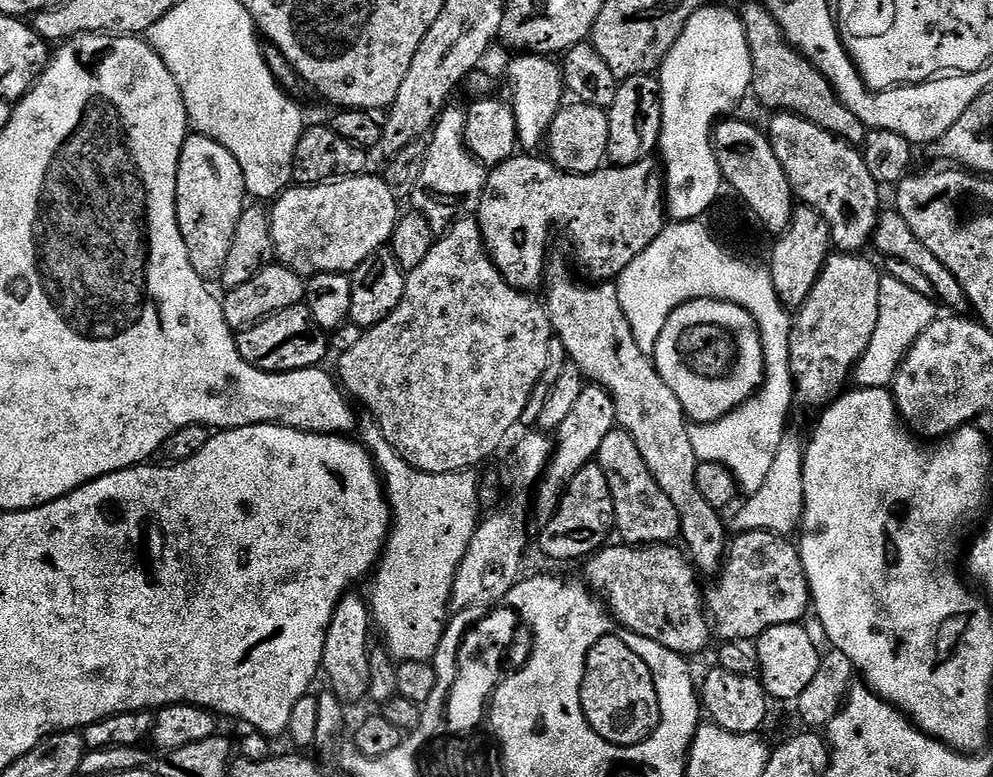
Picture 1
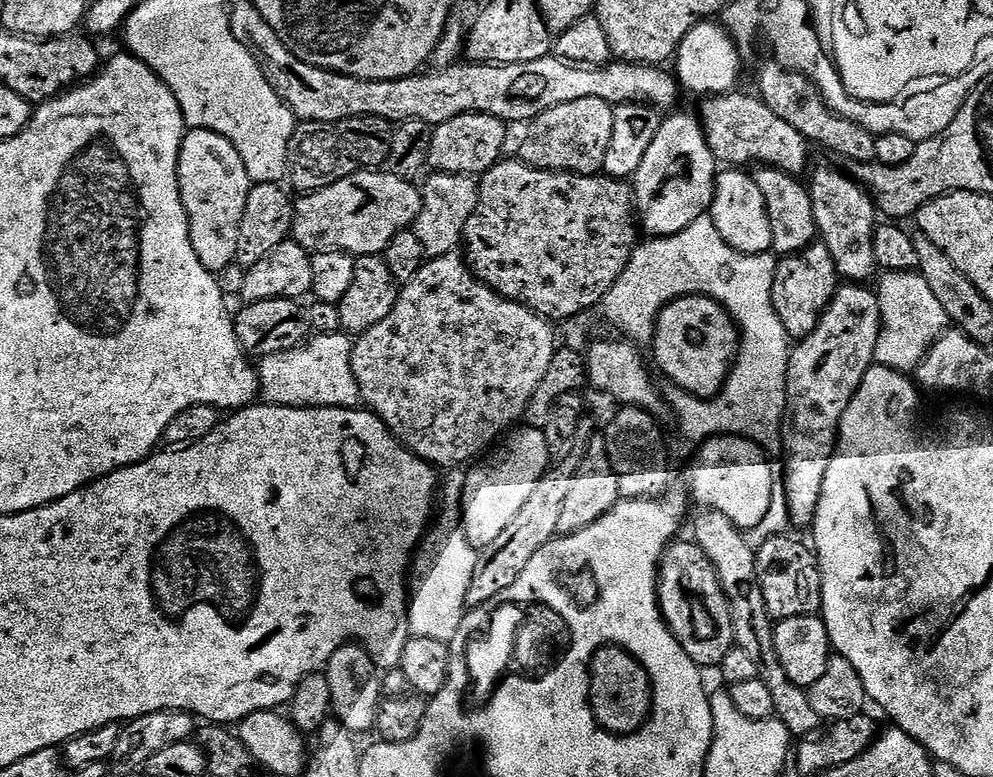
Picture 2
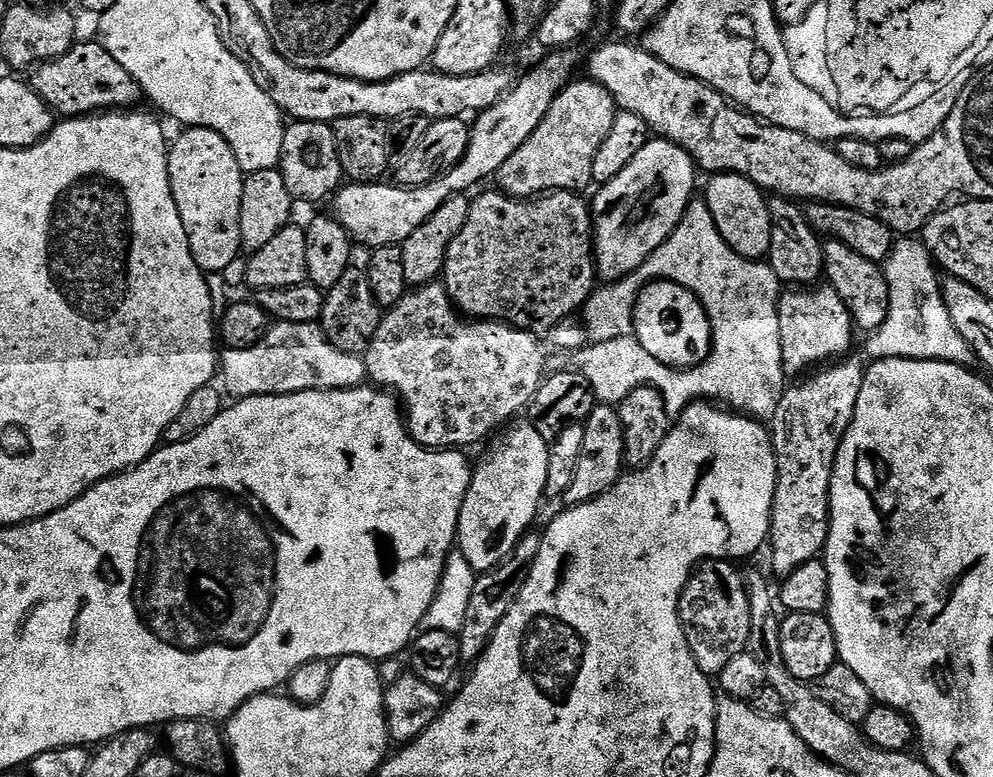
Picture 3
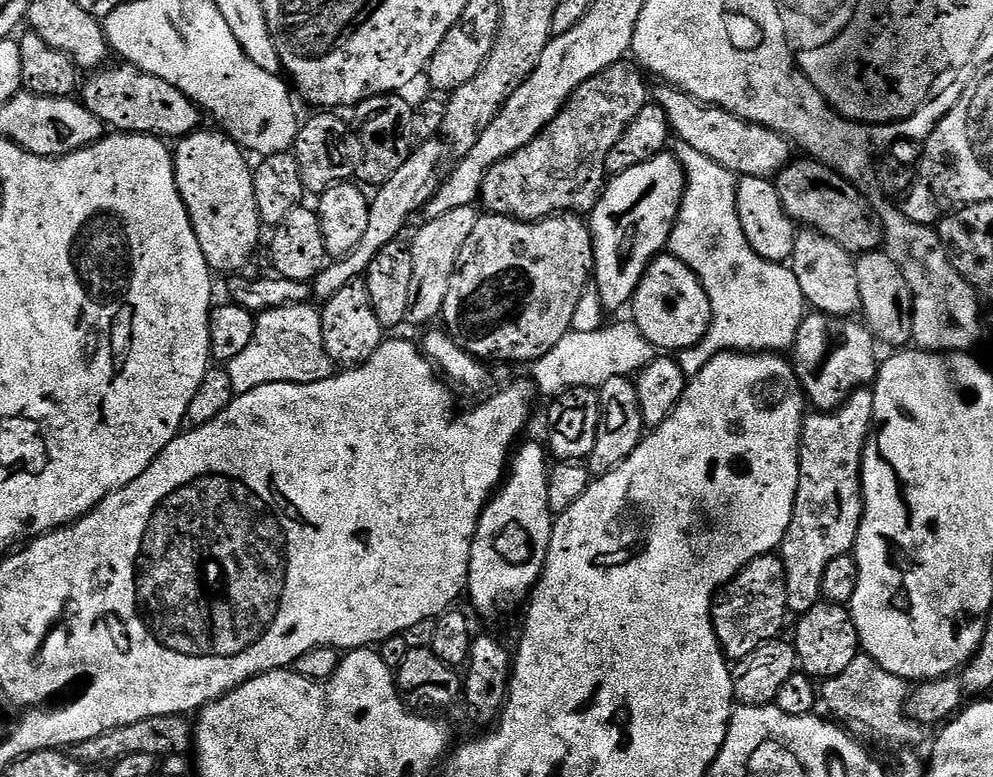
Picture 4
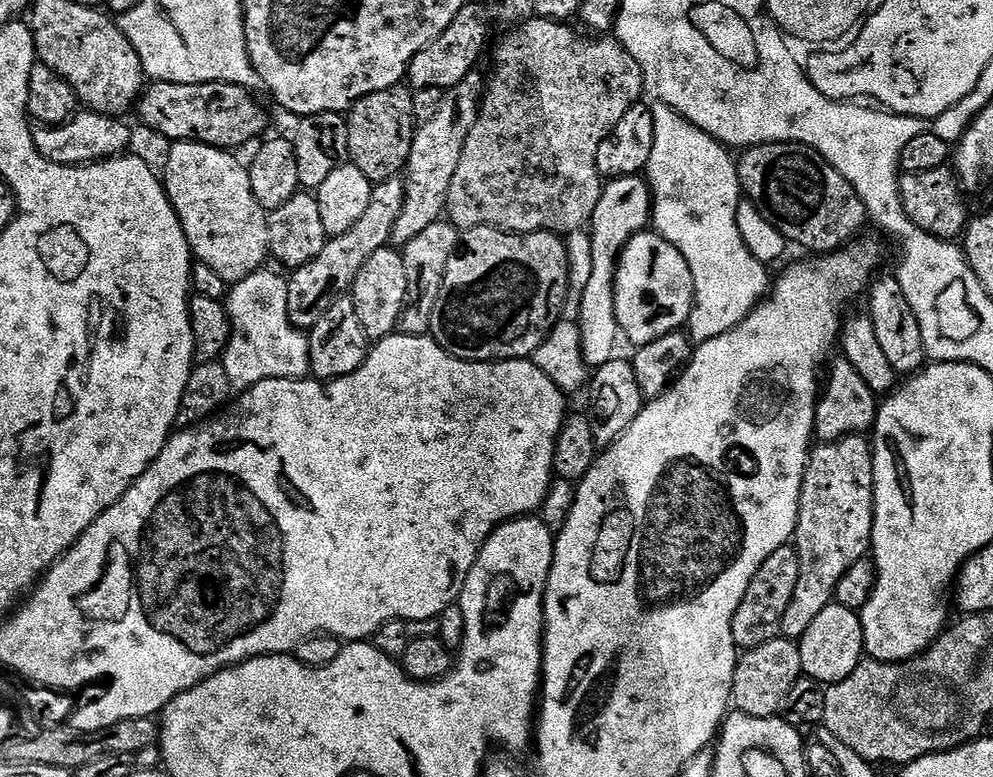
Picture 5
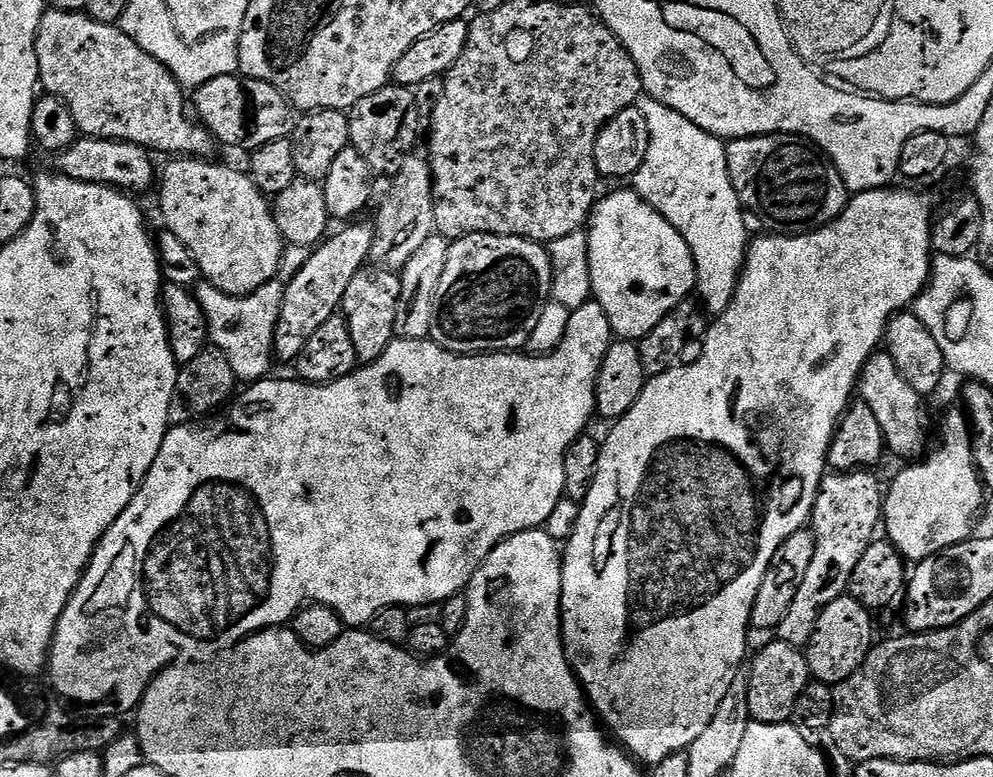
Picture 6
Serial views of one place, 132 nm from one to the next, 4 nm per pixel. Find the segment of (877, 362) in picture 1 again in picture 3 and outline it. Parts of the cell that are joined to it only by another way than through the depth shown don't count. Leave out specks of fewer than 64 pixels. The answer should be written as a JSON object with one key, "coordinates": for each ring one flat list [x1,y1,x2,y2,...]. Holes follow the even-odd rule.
{"coordinates":[[916,238,897,239,892,255,883,261,882,267,890,286,890,310,882,327,871,333,869,357,885,360,901,356,907,360,948,360,951,364,975,365,976,355,950,320,942,280,939,275,936,277,938,268,928,247]]}

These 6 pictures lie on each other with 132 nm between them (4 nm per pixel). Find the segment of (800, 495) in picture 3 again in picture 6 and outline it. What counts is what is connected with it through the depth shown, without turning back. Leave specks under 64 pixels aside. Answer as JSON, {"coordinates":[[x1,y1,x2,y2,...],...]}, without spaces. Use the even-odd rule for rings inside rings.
{"coordinates":[[872,470,832,472,821,482,810,521,810,530,816,535,814,562,810,562,810,570,806,570,806,578,794,602,790,602,790,610,786,610,786,618,782,618,774,630,782,642,801,650,807,649,810,638,814,638,814,626,818,626,822,610,847,593,850,574,854,574,858,558,866,554,877,535,876,527,879,529,882,524,885,493,876,474]]}

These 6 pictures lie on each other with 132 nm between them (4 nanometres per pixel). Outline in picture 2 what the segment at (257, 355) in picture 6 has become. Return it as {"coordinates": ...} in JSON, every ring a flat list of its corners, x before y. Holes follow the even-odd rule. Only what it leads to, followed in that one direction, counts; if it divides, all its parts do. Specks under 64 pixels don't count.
{"coordinates":[[343,331,329,336,313,335,299,344,294,350,282,350,278,354,263,357,258,364,258,379,260,382,259,395,263,403,281,404,287,408,359,408,360,387,354,378,352,369,352,346,354,340,351,335]]}

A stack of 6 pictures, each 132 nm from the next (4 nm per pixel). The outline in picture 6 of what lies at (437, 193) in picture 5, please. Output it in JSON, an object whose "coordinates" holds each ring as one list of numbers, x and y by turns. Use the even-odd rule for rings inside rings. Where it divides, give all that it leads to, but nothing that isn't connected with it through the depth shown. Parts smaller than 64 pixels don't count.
{"coordinates":[[417,150,409,154,406,162,402,162,402,170,391,177,388,193,376,212,376,220,372,224,372,245,370,260,377,268,385,268,394,273,401,273,414,258,422,242,436,232,434,218,434,194,432,193,432,167,428,165,427,155]]}

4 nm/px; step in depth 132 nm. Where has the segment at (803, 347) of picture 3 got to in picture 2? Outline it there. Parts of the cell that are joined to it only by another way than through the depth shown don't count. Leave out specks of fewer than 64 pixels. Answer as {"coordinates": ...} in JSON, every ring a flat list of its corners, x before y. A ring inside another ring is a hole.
{"coordinates":[[823,242,811,244,808,248,795,252,793,256,783,257,777,263,772,287,772,305,788,337,799,342,816,329,841,283,838,270,834,266,834,258]]}

